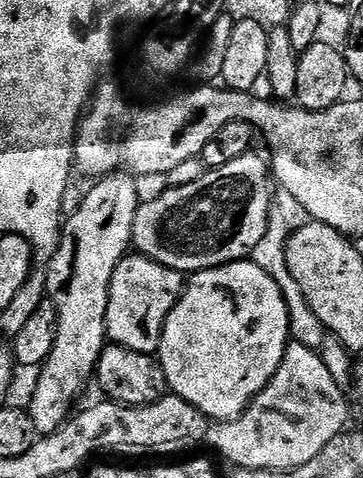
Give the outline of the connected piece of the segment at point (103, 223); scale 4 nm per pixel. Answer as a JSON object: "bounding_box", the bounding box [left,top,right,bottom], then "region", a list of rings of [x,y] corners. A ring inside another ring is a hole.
{"bounding_box":[30,172,142,436],"region":[[[127,172],[107,174],[105,178],[93,181],[89,185],[92,187],[87,187],[78,212],[68,216],[63,223],[58,252],[54,252],[54,256],[48,261],[46,294],[56,305],[58,336],[54,340],[54,348],[50,356],[43,366],[39,367],[40,379],[37,380],[36,391],[32,394],[30,413],[37,435],[47,436],[56,433],[73,413],[72,401],[83,392],[87,382],[93,381],[96,365],[108,338],[106,304],[110,300],[110,280],[114,276],[114,268],[118,268],[118,264],[126,257],[132,246],[134,216],[142,201],[136,182],[137,179]]]}

